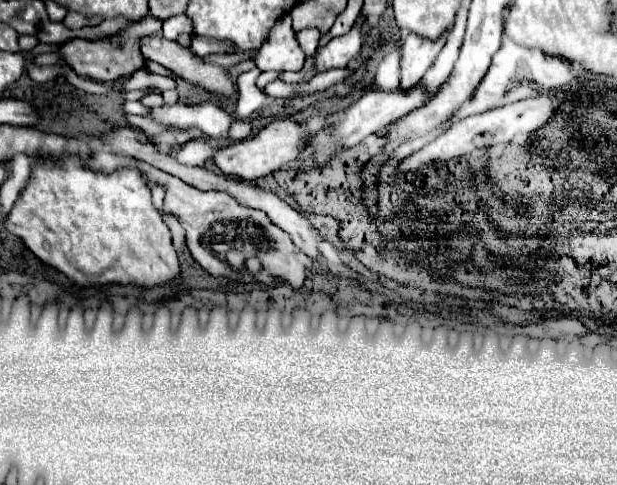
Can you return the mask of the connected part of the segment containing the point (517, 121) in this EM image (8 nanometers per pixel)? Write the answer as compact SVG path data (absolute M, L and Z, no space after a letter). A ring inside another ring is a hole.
M539 95L539 97L533 97L533 99L507 103L503 107L497 107L497 109L491 109L491 111L485 111L485 113L479 113L479 115L471 115L467 119L453 123L453 127L447 129L443 135L439 135L435 141L427 143L421 151L415 151L411 157L403 159L397 165L397 171L403 173L403 175L409 175L409 173L421 171L423 167L435 165L439 161L463 157L463 155L469 155L477 149L485 149L489 145L509 143L517 135L529 135L529 133L537 131L557 111L557 107L559 107L559 103L553 97L549 97L549 107L547 107L547 95ZM535 125L539 125L539 127L535 127Z

